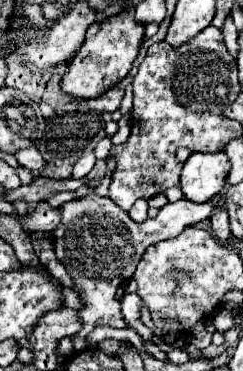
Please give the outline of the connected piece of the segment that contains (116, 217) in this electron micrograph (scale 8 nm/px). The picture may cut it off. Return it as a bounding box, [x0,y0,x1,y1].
[53,194,215,352]

